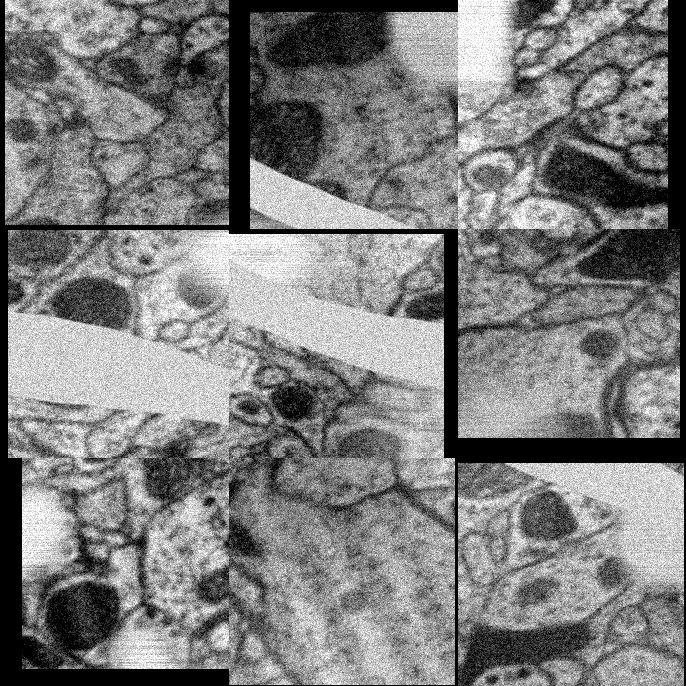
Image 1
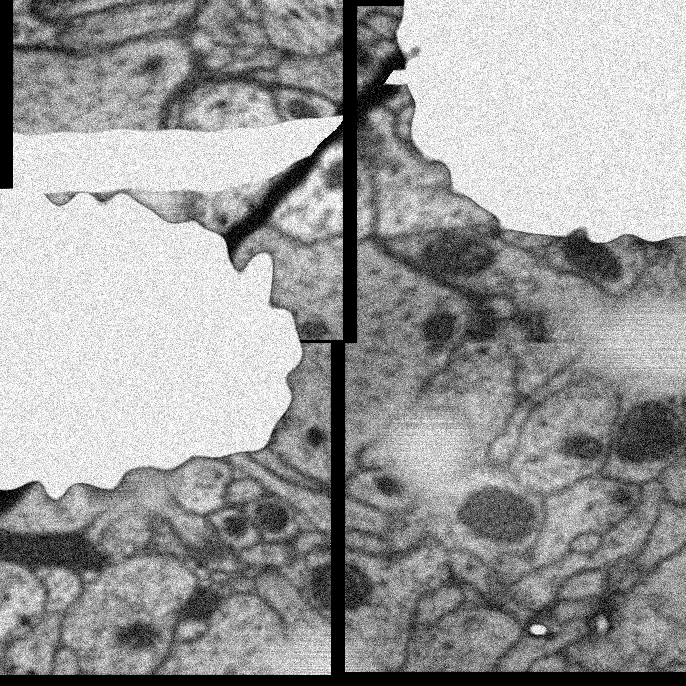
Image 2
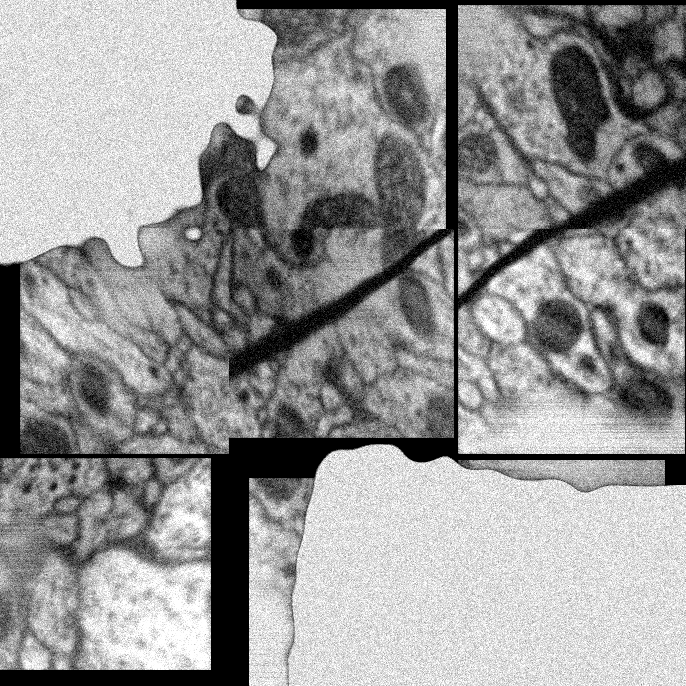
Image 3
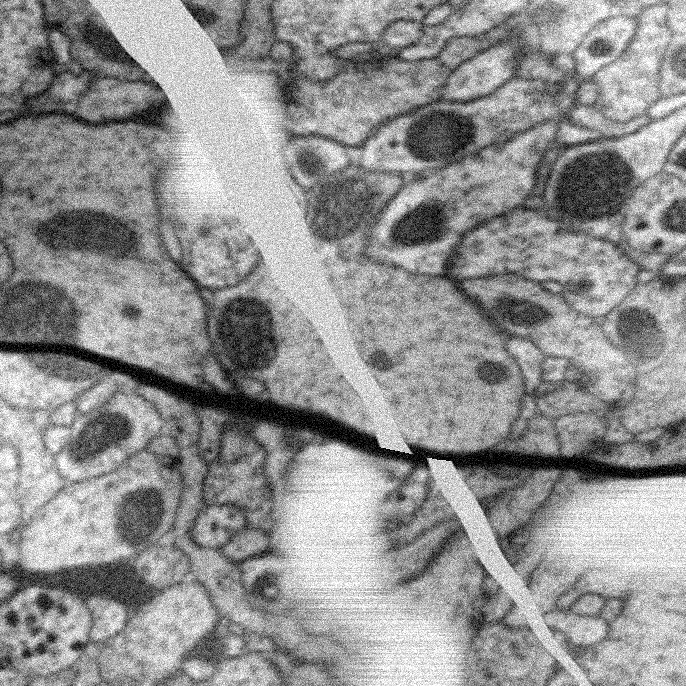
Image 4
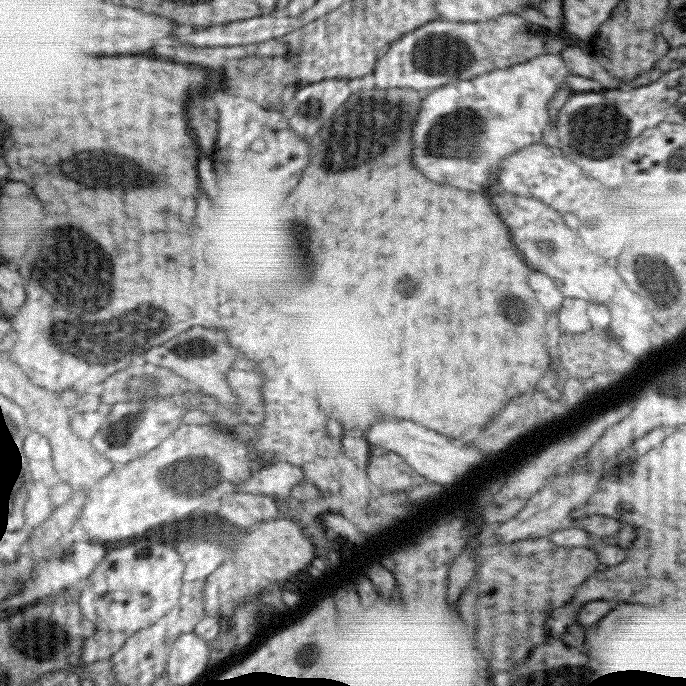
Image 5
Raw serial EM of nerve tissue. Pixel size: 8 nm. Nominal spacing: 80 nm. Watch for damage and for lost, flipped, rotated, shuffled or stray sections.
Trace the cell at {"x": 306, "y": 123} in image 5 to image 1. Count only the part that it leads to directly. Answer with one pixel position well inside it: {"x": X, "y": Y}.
{"x": 491, "y": 169}

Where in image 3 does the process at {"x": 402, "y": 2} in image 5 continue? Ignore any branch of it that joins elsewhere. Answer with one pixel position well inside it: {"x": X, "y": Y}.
{"x": 531, "y": 395}

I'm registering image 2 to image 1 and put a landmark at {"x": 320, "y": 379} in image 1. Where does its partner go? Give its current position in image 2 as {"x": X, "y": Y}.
{"x": 298, "y": 497}

